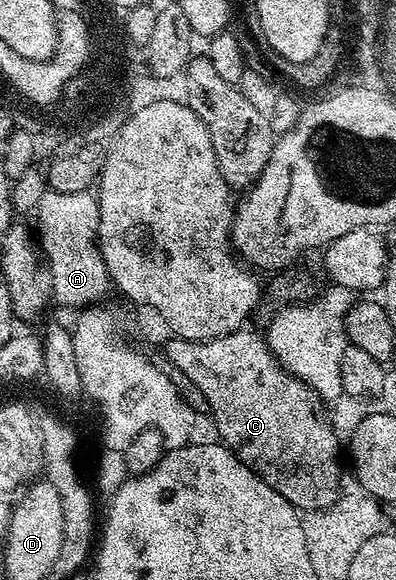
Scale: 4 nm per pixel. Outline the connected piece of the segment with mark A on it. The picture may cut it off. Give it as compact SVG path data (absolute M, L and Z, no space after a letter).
M49 190L44 192L42 201L39 202L36 218L38 218L38 226L36 225L38 239L48 260L53 279L51 288L55 303L85 308L103 301L100 299L107 294L108 290L111 291L112 283L99 248L100 205L97 197L89 191L54 192Z

